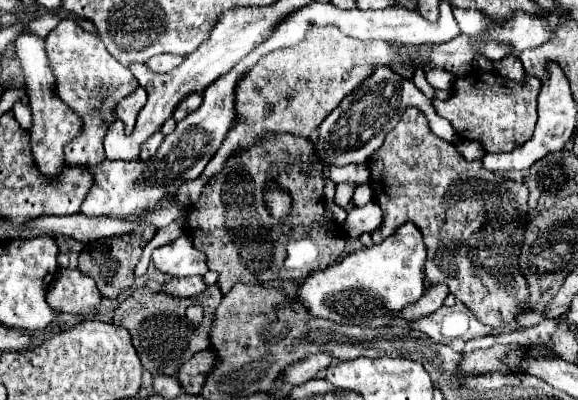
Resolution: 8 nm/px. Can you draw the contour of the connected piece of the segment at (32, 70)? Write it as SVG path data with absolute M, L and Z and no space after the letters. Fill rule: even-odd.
M22 34L16 40L16 52L18 58L22 62L22 70L24 70L24 84L26 84L26 94L30 100L30 108L32 108L32 116L34 116L34 124L30 128L30 150L32 150L32 158L34 164L38 166L38 170L54 180L60 176L62 168L66 166L64 160L64 146L74 140L80 132L82 132L82 120L78 120L78 114L74 114L74 110L70 110L70 106L66 106L56 94L54 94L54 86L56 86L56 78L48 66L48 58L46 58L46 50L44 50L44 40L34 36L34 34Z

